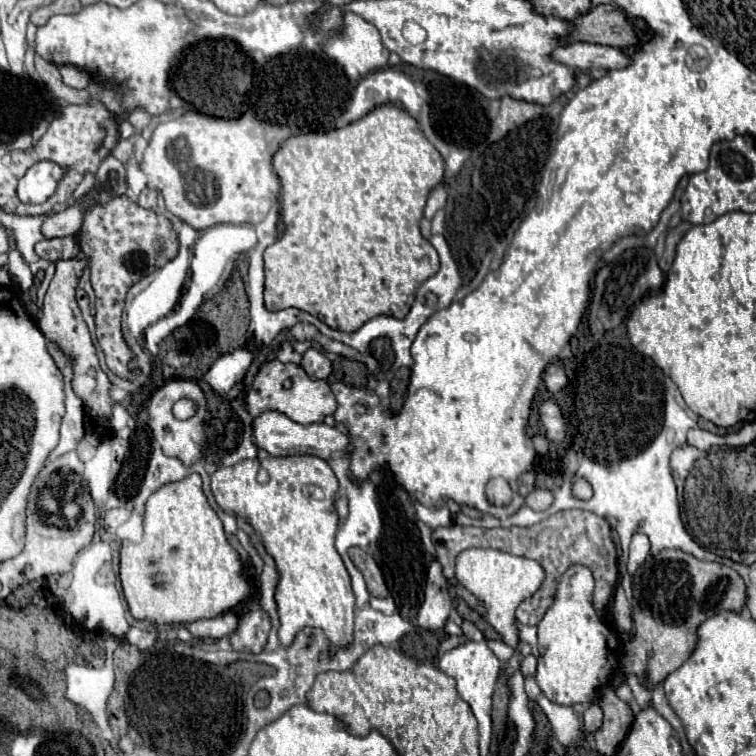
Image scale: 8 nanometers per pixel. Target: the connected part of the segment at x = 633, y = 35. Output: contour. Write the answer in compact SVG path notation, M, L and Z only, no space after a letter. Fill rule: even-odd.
M615 3L597 5L573 23L575 29L571 33L571 41L601 43L611 47L631 47L639 43L635 27L629 23L625 11Z

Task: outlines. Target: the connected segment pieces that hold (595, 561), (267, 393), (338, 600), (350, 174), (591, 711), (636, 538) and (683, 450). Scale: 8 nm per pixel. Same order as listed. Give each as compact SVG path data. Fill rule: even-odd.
M561 511L555 513L551 517L547 517L545 521L533 525L533 527L509 527L509 529L479 529L479 527L461 527L461 525L449 525L449 527L437 527L433 529L431 541L435 545L437 551L437 561L443 567L443 575L445 579L455 587L457 595L465 601L480 615L485 616L487 611L482 602L480 602L465 587L457 585L455 573L453 573L453 565L455 565L455 557L471 547L487 547L487 549L497 549L503 553L511 553L511 555L521 555L527 559L533 559L537 563L541 563L541 567L545 569L545 581L543 585L537 589L537 593L523 601L517 607L517 621L523 625L539 625L539 621L543 619L543 615L547 613L547 609L553 605L553 597L557 591L557 583L559 577L571 567L571 565L585 565L595 579L595 589L593 589L593 607L597 611L605 609L613 597L613 589L617 585L619 573L617 573L617 551L615 545L609 537L609 523L593 513L587 511Z
M271 361L263 365L247 393L247 411L251 417L257 417L257 413L263 413L267 409L275 409L285 413L293 421L301 421L303 425L309 423L321 423L327 415L331 415L337 409L337 401L325 381L313 381L307 377L307 373L297 365L283 365L281 361ZM291 379L295 383L295 389L283 389L283 381Z
M313 455L267 457L263 461L273 461L273 473L267 483L257 481L257 473L263 467L261 459L245 459L233 467L217 469L211 475L215 501L221 509L247 517L277 563L281 579L275 601L281 617L281 645L289 647L301 629L317 627L325 631L329 657L333 657L341 647L353 643L355 613L349 573L333 549L339 521L333 507L339 489L337 479L327 461Z
M391 103L379 105L373 111L369 111L365 117L361 117L359 121L353 121L341 129L333 129L327 133L291 135L277 149L277 153L273 157L273 167L281 179L281 191L283 191L281 219L285 223L285 233L273 245L269 245L265 249L265 255L263 255L263 259L265 259L265 307L269 311L281 311L281 309L295 307L295 309L301 309L305 313L315 315L319 321L323 321L331 329L347 331L347 333L357 331L363 323L367 323L369 319L373 319L377 315L391 315L391 317L403 319L415 301L415 293L417 293L419 285L425 283L429 277L433 277L439 271L437 251L421 235L419 221L423 217L423 209L425 209L425 201L427 201L429 191L435 185L439 185L443 179L445 163L443 163L443 157L437 153L437 149L433 149L433 145L425 139L417 121L407 111L403 111L401 107L395 107Z
M591 703L583 713L583 729L581 729L583 737L589 739L589 735L599 731L601 725L603 725L603 711L601 711L599 703Z
M635 533L633 535L633 541L631 541L631 549L629 549L629 561L627 561L627 571L629 571L631 577L645 563L647 553L649 553L649 539L645 535Z
M689 445L679 447L679 449L673 451L673 455L671 455L671 471L673 471L673 475L675 475L677 487L681 487L681 481L685 479L689 467L693 465L693 461L695 461L697 457L699 457L699 451L697 451L695 447L689 447Z

